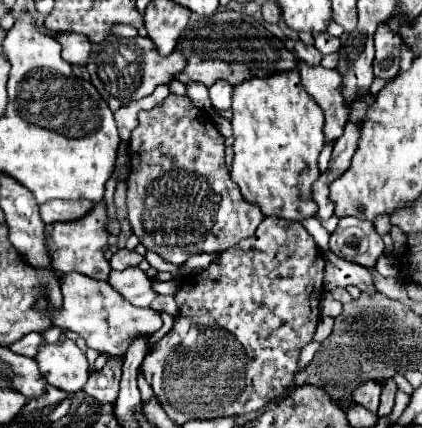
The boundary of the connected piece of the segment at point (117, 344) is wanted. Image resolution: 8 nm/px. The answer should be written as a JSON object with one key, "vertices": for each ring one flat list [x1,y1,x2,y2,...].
{"vertices":[[66,273,60,279,62,279,62,297,64,297,62,307,54,307,42,293,34,301,34,309,42,313,52,313,54,327,78,333,80,337,86,339,86,345,98,353,124,355,128,345,136,337,150,335,162,327,162,317,154,309,130,305,106,281,94,281,90,277,82,277,82,273]]}

